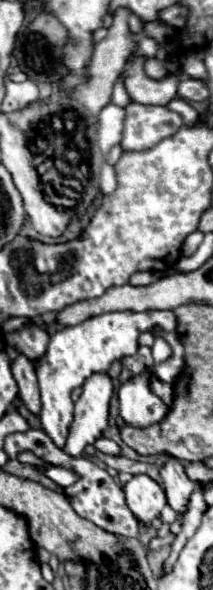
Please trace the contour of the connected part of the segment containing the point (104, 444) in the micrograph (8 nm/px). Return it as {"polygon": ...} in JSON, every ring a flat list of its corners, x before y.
{"polygon":[[104,436,98,438,98,440,94,442,94,446,96,446,96,450,100,450,100,452,104,452,104,454,114,454,114,456,120,454,118,444,112,442,112,440,108,440,108,438,104,438]]}

